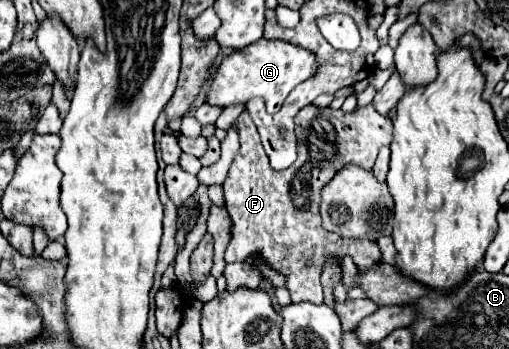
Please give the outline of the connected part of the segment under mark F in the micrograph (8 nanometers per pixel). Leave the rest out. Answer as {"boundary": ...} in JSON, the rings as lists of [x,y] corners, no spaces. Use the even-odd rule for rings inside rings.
{"boundary":[[[306,105],[304,109],[300,109],[300,113],[296,115],[296,127],[298,127],[298,159],[284,171],[276,171],[270,167],[268,155],[264,153],[264,147],[260,143],[260,135],[256,125],[252,123],[252,119],[248,117],[248,113],[244,111],[238,119],[238,129],[240,129],[240,151],[234,157],[228,177],[224,181],[224,195],[226,195],[226,209],[228,215],[232,219],[232,231],[230,231],[230,243],[226,247],[224,259],[226,263],[234,263],[234,261],[244,261],[248,255],[252,253],[260,253],[270,267],[278,269],[280,273],[284,273],[288,277],[288,291],[292,301],[300,303],[300,301],[310,301],[310,303],[322,303],[322,285],[320,285],[320,275],[324,269],[324,263],[328,259],[334,259],[336,263],[340,263],[346,255],[350,255],[356,263],[356,267],[360,271],[370,269],[372,265],[376,265],[382,259],[382,251],[378,247],[376,241],[342,241],[340,237],[328,233],[322,227],[322,219],[320,219],[320,197],[322,197],[322,189],[324,185],[348,163],[356,163],[358,167],[362,167],[364,171],[370,171],[374,165],[374,159],[378,155],[378,149],[384,145],[390,145],[392,141],[392,121],[386,115],[380,115],[374,105],[368,107],[358,107],[354,113],[344,113],[342,109],[334,111],[334,109],[320,109],[316,105]]]}

